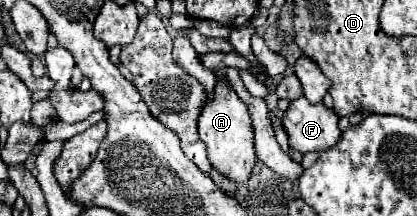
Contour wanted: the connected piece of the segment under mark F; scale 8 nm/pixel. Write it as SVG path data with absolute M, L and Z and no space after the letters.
M305 97L291 101L281 117L289 145L299 153L331 149L341 137L337 121L339 117L333 109L323 103L313 105Z

